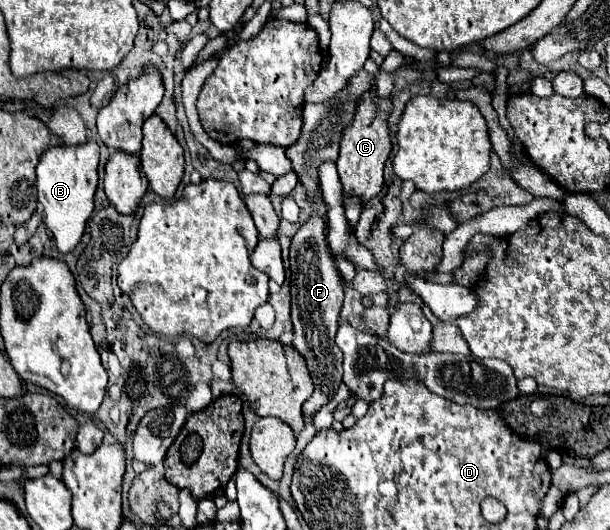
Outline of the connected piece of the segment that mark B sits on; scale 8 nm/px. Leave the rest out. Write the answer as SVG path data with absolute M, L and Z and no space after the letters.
M94 141L76 147L52 147L40 157L36 167L38 201L44 209L44 223L52 231L60 253L70 253L86 231L86 221L94 209L94 193L98 187L98 163L100 149Z

